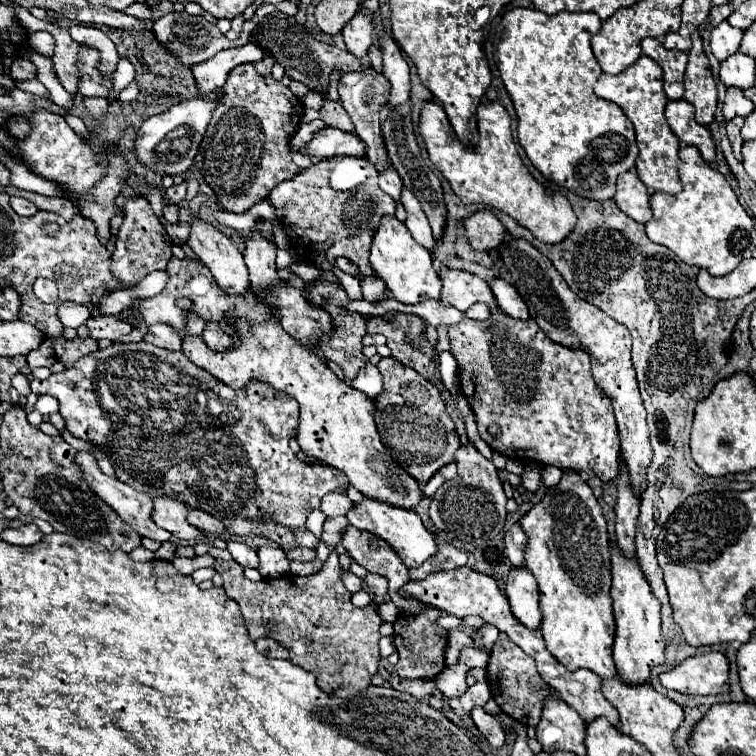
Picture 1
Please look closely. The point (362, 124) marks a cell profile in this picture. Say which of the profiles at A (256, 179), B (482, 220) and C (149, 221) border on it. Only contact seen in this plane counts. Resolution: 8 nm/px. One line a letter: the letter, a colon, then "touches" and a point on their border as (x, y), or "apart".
A: apart
B: apart
C: apart

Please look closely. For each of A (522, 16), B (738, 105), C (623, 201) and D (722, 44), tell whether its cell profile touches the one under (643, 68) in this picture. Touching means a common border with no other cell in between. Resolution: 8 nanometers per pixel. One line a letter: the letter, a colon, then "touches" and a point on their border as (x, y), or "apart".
A: touches (623, 114)
B: apart
C: touches (641, 181)
D: apart

